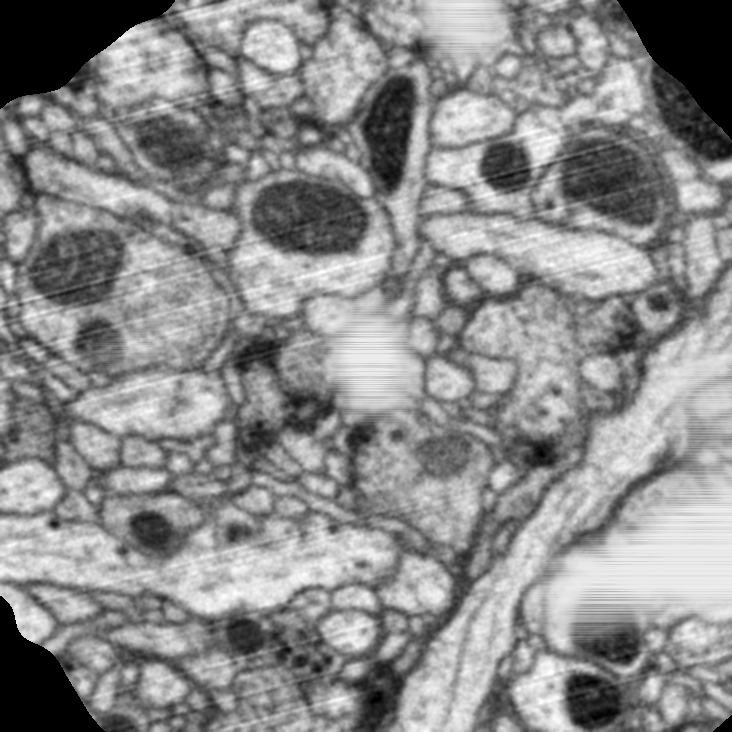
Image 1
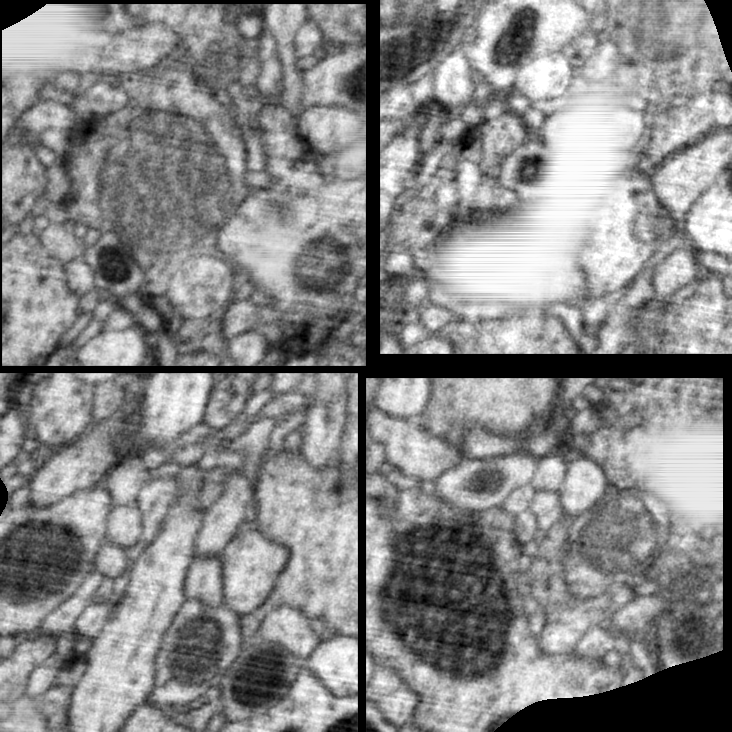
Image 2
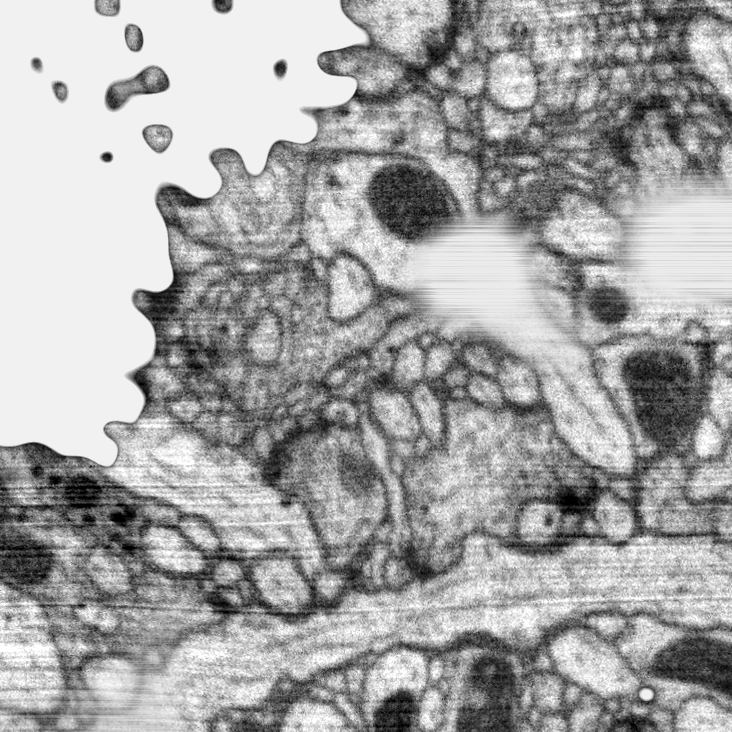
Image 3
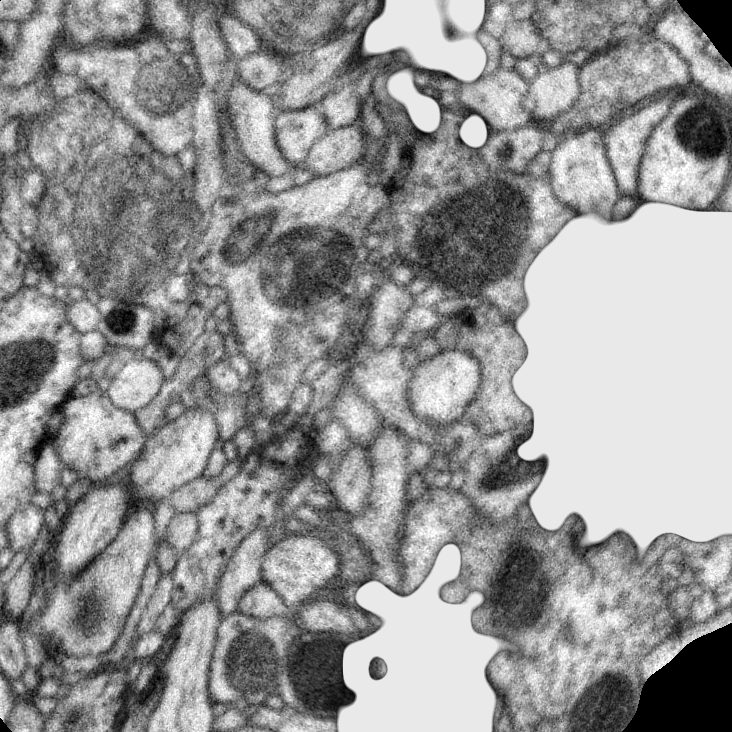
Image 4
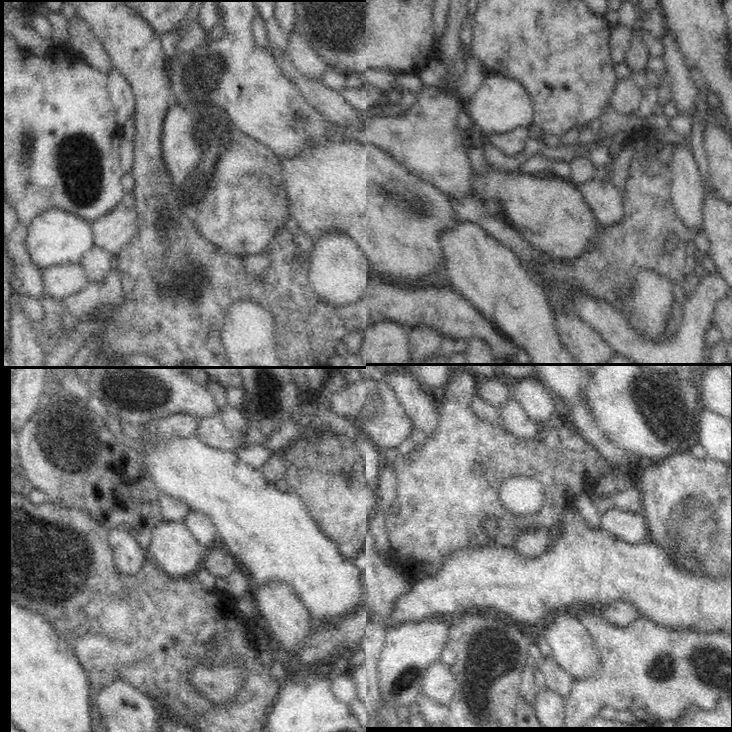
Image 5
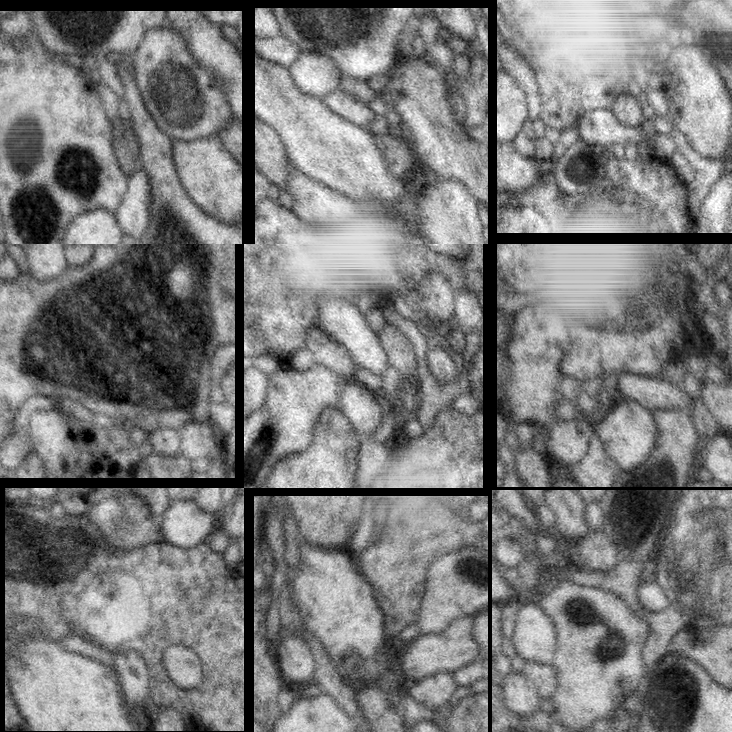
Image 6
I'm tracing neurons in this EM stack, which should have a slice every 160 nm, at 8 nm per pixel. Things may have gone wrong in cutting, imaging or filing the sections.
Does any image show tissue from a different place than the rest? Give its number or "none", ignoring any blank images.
none

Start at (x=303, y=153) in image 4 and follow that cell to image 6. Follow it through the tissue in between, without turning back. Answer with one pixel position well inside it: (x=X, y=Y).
(x=629, y=432)

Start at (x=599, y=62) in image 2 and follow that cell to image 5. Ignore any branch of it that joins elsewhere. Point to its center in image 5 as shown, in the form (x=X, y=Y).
(x=549, y=708)

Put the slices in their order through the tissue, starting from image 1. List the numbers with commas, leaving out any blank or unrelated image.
1, 3, 5, 6, 2, 4

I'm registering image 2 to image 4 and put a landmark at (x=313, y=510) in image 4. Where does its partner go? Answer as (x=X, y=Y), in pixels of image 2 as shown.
(x=284, y=496)

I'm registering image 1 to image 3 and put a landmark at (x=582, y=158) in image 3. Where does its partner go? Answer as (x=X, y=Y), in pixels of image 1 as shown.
(x=390, y=73)

